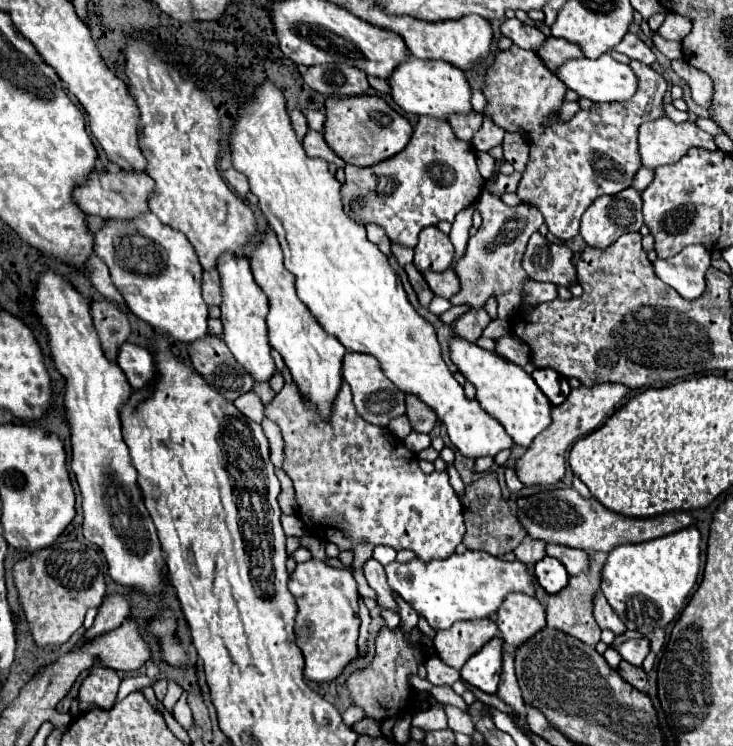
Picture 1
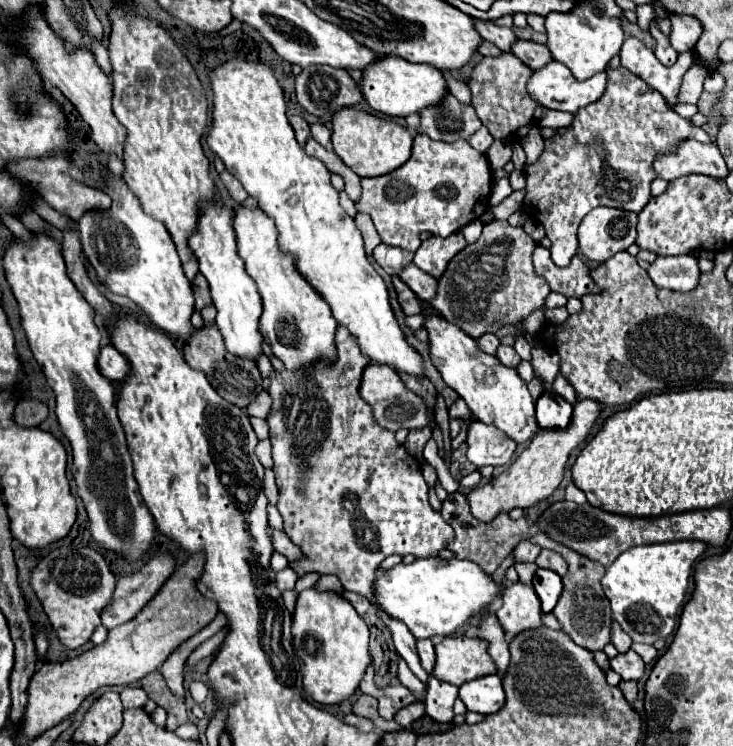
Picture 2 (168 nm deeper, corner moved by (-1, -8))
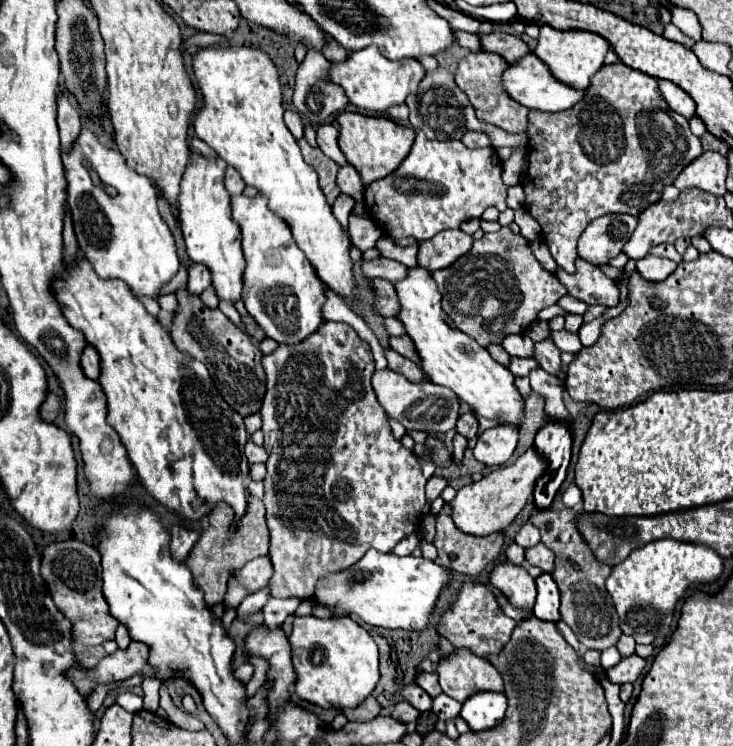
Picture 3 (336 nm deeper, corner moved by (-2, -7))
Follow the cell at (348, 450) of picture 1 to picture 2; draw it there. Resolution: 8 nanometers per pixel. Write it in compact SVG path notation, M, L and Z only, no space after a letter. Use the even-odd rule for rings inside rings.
M339 326L335 334L337 360L317 362L313 366L295 370L273 370L269 374L269 396L273 400L267 416L269 440L273 446L273 472L279 488L277 510L283 516L283 530L295 546L301 548L301 558L289 562L289 568L301 578L307 572L335 574L345 590L371 598L371 584L379 564L391 554L413 554L417 558L437 556L445 542L453 540L453 528L441 520L427 498L427 484L421 466L413 456L397 444L395 434L381 428L373 416L371 406L359 396L363 370L371 364L353 338L353 334Z

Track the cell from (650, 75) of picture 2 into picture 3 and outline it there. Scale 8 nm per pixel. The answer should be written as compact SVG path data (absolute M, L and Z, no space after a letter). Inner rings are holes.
M656 79L658 81L658 87L666 99L666 103L670 105L672 111L684 115L686 119L690 119L696 111L694 111L694 101L686 95L686 91L682 91L680 87L674 87L674 83L670 83L668 79Z

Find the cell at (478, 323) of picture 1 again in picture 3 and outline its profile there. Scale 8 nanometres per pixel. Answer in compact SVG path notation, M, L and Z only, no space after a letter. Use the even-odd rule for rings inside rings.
M492 343L490 347L486 347L488 349L488 353L498 361L498 363L502 363L502 365L506 365L508 367L508 363L510 363L510 355L504 351L504 347L502 345L496 345L496 343Z

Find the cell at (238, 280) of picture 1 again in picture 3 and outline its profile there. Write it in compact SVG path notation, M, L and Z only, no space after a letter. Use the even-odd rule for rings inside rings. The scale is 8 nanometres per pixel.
M192 155L180 183L180 227L188 259L210 269L212 285L220 301L236 303L242 297L246 261L240 247L240 227L230 217L230 195L224 187L224 169L226 163L222 159Z

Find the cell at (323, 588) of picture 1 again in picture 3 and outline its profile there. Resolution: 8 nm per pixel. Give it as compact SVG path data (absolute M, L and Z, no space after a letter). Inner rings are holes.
M304 615L294 619L290 633L292 661L298 671L294 691L300 699L320 707L356 707L376 687L378 673L378 647L370 633L348 615L318 619Z

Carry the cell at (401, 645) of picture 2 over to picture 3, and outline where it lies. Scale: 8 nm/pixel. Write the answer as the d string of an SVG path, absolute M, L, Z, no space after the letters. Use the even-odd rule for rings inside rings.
M418 671L418 673L416 673L416 683L418 683L430 697L436 697L438 693L442 693L442 689L440 689L440 685L438 685L438 675L434 675L434 673Z

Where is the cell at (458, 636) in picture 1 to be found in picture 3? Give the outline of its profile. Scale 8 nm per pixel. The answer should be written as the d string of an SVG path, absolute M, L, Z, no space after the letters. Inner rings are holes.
M456 649L436 663L440 687L460 703L478 691L502 691L502 677L496 667L474 655L470 649Z

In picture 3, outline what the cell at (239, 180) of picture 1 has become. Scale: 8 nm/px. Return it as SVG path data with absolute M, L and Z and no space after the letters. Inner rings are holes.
M226 167L226 189L230 195L242 195L244 191L244 181L242 177L238 175L238 171L234 167Z

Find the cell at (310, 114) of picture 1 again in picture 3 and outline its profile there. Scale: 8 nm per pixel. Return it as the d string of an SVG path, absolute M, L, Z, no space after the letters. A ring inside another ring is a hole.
M322 123L318 125L318 147L324 151L324 155L328 155L332 161L336 161L338 165L346 165L346 157L338 147L338 129L332 123Z

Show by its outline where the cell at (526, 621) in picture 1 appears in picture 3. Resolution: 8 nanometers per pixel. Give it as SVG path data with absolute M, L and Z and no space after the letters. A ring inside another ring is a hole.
M502 563L494 567L494 571L490 573L490 583L498 587L516 609L526 609L526 611L534 609L536 583L526 573L526 569Z

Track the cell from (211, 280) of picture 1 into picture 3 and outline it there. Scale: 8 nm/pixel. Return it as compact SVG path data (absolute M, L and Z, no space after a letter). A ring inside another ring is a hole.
M190 265L190 279L188 279L188 293L190 295L200 295L204 289L212 285L210 271L204 265Z

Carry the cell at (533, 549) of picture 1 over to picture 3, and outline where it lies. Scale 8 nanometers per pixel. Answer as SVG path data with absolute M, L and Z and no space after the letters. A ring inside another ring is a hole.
M524 523L524 525L520 527L518 535L516 535L516 543L518 543L520 547L524 547L524 549L538 545L538 543L540 543L540 533L538 533L538 529L536 529L532 523Z

